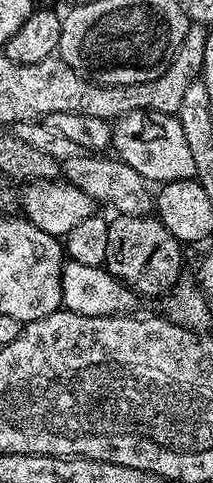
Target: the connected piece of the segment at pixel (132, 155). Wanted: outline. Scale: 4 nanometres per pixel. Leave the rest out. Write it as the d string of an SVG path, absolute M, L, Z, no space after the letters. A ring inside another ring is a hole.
M152 110L129 112L112 125L111 141L118 160L133 168L148 184L195 178L193 152L189 152L185 128L181 128L174 114Z

